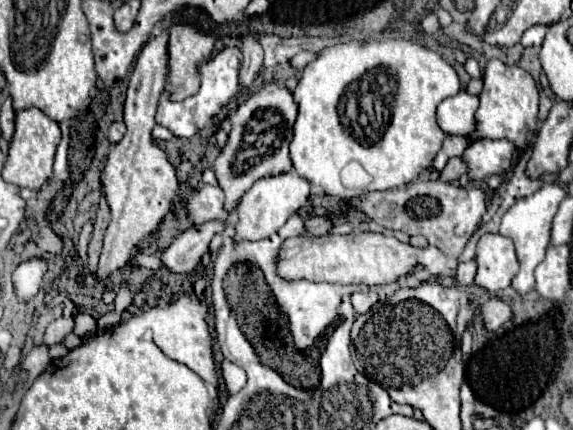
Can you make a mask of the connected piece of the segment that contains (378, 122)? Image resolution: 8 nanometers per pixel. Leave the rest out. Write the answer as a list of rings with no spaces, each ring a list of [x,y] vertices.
[[[417,38],[389,40],[347,40],[317,52],[317,58],[303,68],[293,98],[299,106],[293,124],[291,160],[299,176],[323,188],[327,196],[351,203],[365,192],[391,190],[413,182],[425,172],[439,152],[445,132],[435,120],[437,104],[461,90],[455,68]]]

